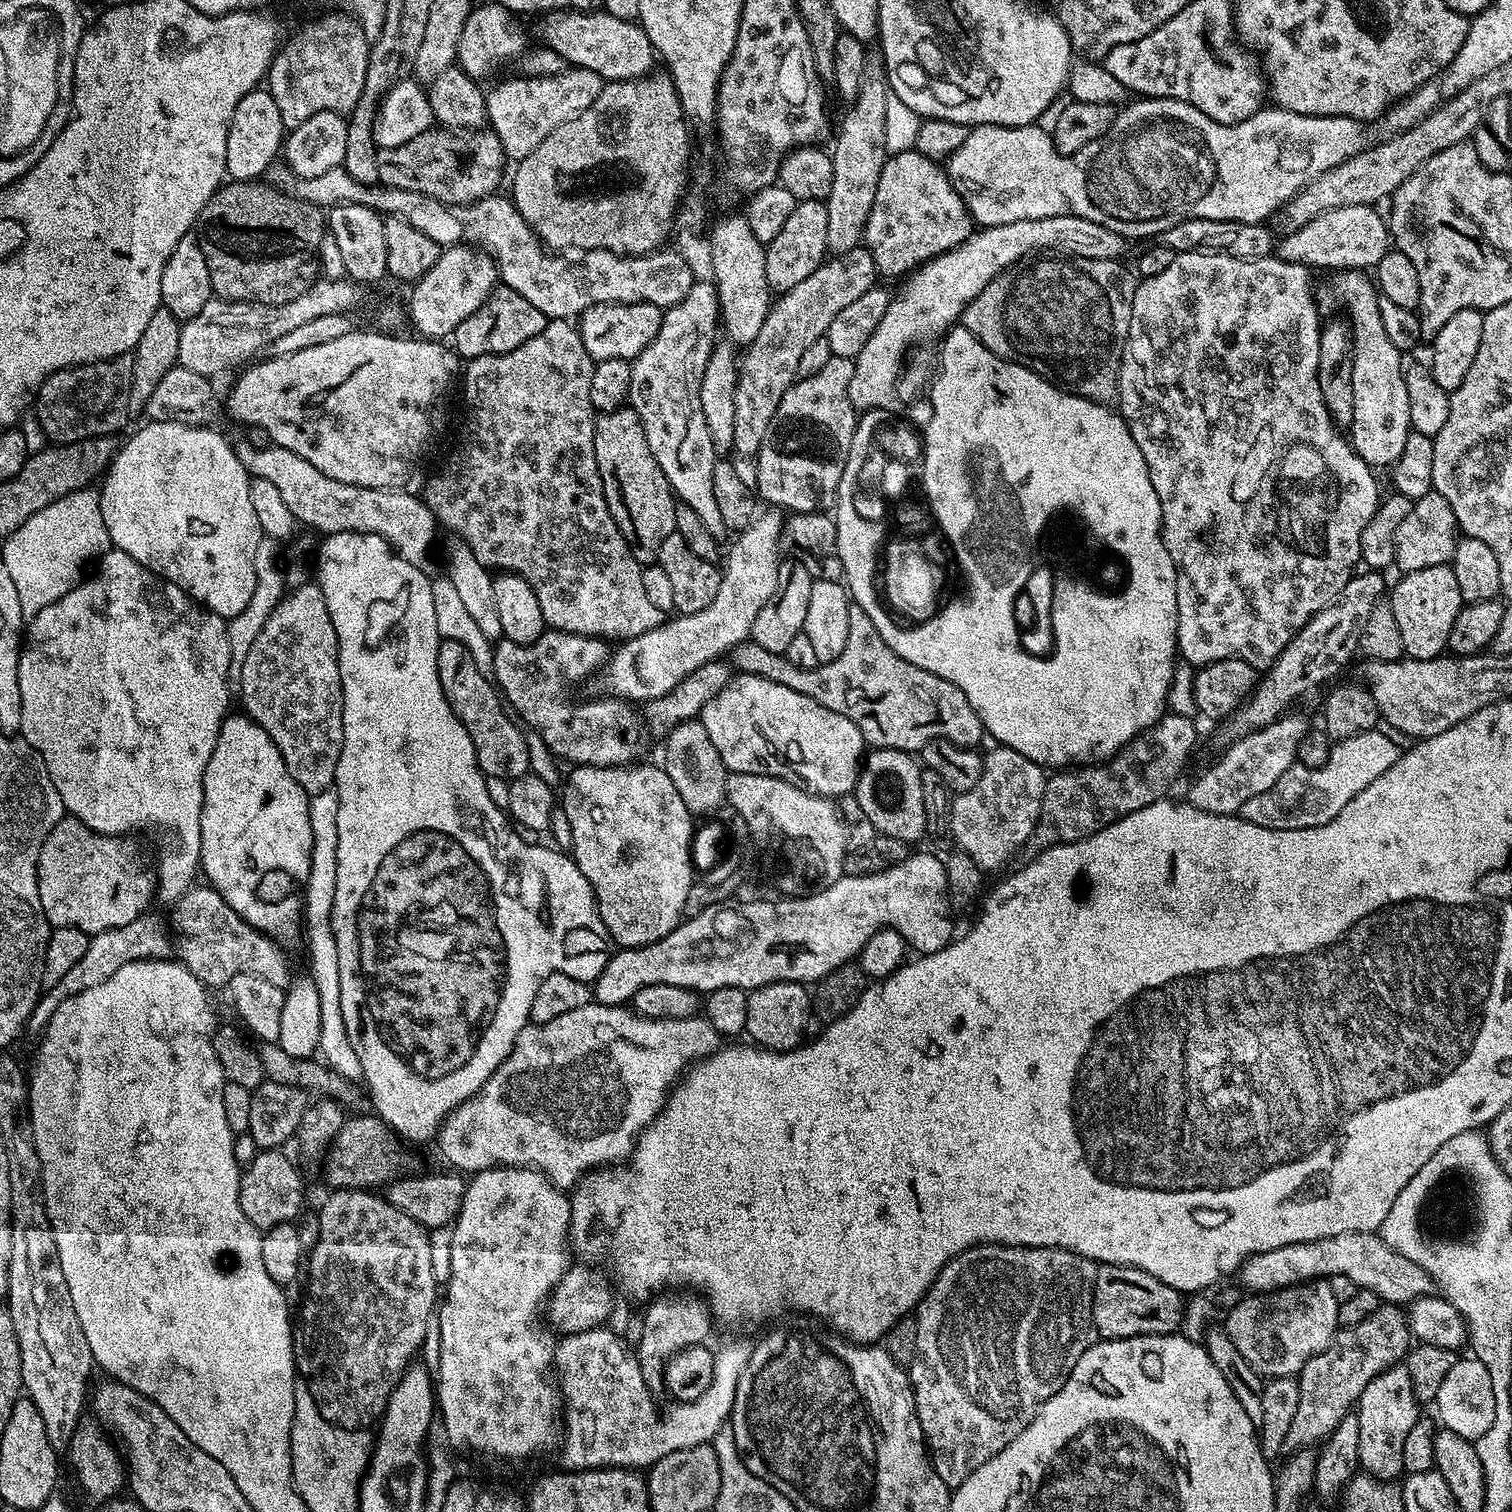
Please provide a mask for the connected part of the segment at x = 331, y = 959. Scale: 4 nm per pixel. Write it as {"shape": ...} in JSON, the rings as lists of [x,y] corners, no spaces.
{"shape":[[[335,790],[317,792],[309,799],[312,857],[310,874],[302,893],[302,936],[308,939],[308,966],[314,986],[318,990],[318,1018],[320,1019],[319,1055],[323,1063],[346,1082],[363,1081],[362,1062],[350,1046],[346,1022],[342,1022],[342,985],[338,975],[338,942],[332,929],[334,882],[338,878],[338,794]]]}

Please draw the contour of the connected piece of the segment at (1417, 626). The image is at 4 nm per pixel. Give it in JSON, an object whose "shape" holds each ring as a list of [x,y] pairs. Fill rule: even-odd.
{"shape":[[[1447,564],[1426,566],[1426,570],[1405,572],[1399,579],[1392,596],[1390,592],[1390,603],[1402,634],[1403,655],[1414,660],[1432,660],[1445,655],[1450,630],[1454,630],[1454,618],[1458,618],[1465,605],[1454,570]]]}

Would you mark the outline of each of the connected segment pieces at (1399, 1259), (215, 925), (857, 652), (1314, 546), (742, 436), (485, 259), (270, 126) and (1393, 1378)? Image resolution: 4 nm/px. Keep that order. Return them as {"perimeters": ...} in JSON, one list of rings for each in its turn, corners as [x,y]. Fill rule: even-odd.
{"perimeters":[[[[1347,1232],[1346,1234],[1334,1234],[1330,1238],[1318,1238],[1314,1242],[1287,1244],[1278,1250],[1266,1250],[1262,1254],[1254,1254],[1238,1269],[1238,1277],[1240,1276],[1241,1282],[1252,1294],[1271,1294],[1279,1292],[1282,1288],[1293,1288],[1295,1284],[1320,1282],[1334,1274],[1346,1274],[1346,1278],[1351,1278],[1357,1288],[1374,1290],[1374,1294],[1378,1294],[1378,1298],[1384,1304],[1407,1306],[1418,1298],[1433,1295],[1434,1292],[1430,1274],[1422,1266],[1415,1265],[1410,1259],[1392,1250],[1376,1232]]],[[[193,886],[181,900],[171,905],[172,936],[176,939],[176,952],[180,963],[185,964],[209,989],[223,989],[234,974],[258,974],[266,982],[287,989],[294,979],[294,971],[288,965],[288,956],[271,936],[250,926],[210,886]]],[[[854,618],[850,622],[850,634],[846,634],[846,650],[834,658],[832,664],[822,664],[818,668],[794,668],[782,654],[755,654],[756,656],[731,657],[730,663],[737,673],[749,672],[762,678],[770,678],[770,682],[778,682],[782,686],[790,686],[790,690],[798,690],[798,694],[806,694],[806,698],[814,698],[826,710],[834,710],[834,714],[842,714],[842,718],[850,718],[854,726],[858,726],[864,735],[865,745],[873,749],[889,748],[909,754],[919,753],[926,742],[931,740],[949,740],[960,748],[975,749],[980,739],[985,739],[984,724],[978,718],[974,706],[954,686],[954,682],[946,682],[946,678],[938,678],[938,674],[930,674],[930,670],[922,670],[922,666],[914,666],[906,662],[878,634],[877,621],[872,618],[860,620]]],[[[1199,251],[1176,254],[1166,270],[1160,274],[1155,274],[1154,277],[1141,279],[1136,286],[1132,317],[1130,318],[1130,330],[1124,343],[1124,353],[1120,359],[1120,402],[1118,411],[1124,417],[1134,442],[1138,442],[1138,450],[1142,450],[1142,458],[1146,458],[1146,470],[1150,474],[1150,482],[1154,482],[1154,494],[1158,494],[1158,502],[1162,510],[1160,536],[1164,539],[1166,550],[1170,550],[1170,558],[1176,567],[1176,597],[1178,598],[1176,646],[1179,655],[1193,666],[1203,666],[1219,660],[1241,660],[1251,664],[1257,670],[1271,668],[1274,661],[1282,654],[1282,650],[1286,650],[1288,643],[1300,633],[1302,626],[1306,626],[1306,622],[1310,622],[1310,618],[1314,618],[1314,614],[1321,612],[1344,589],[1346,582],[1352,580],[1354,573],[1357,571],[1356,564],[1358,566],[1361,563],[1359,544],[1362,542],[1362,532],[1366,529],[1366,524],[1370,522],[1371,516],[1375,514],[1376,508],[1379,507],[1382,501],[1382,493],[1380,494],[1380,488],[1376,485],[1377,473],[1371,464],[1365,462],[1352,449],[1349,437],[1345,433],[1344,436],[1340,433],[1343,431],[1330,418],[1326,402],[1322,398],[1322,391],[1318,386],[1318,352],[1322,319],[1320,320],[1320,312],[1316,309],[1316,296],[1312,293],[1312,276],[1314,276],[1313,269],[1306,267],[1305,264],[1286,262],[1275,254],[1263,256],[1257,260],[1243,260],[1242,258],[1230,258],[1221,252]],[[1332,540],[1352,540],[1352,544],[1335,544]]],[[[862,244],[846,254],[832,256],[820,264],[818,270],[814,270],[803,282],[798,282],[794,289],[779,295],[769,308],[766,320],[758,337],[752,344],[747,345],[745,356],[739,361],[737,372],[738,382],[735,384],[734,394],[734,452],[735,455],[755,457],[760,451],[762,442],[766,438],[766,430],[770,430],[770,422],[777,413],[778,405],[782,402],[782,395],[796,382],[798,361],[802,358],[803,351],[811,343],[823,339],[829,330],[830,323],[839,311],[850,306],[857,298],[864,294],[878,280],[876,263],[868,248]]],[[[463,242],[445,247],[438,262],[434,262],[434,266],[426,270],[421,280],[411,285],[412,297],[408,300],[406,316],[412,319],[412,324],[420,331],[417,333],[421,337],[451,337],[456,327],[466,322],[466,318],[470,318],[470,314],[474,314],[474,310],[478,310],[478,306],[486,302],[486,298],[497,284],[496,262],[491,256]]],[[[263,87],[255,88],[238,106],[234,106],[234,118],[230,118],[230,134],[226,134],[226,173],[232,180],[258,180],[268,167],[277,163],[286,139],[282,114],[278,114],[278,102]]],[[[1403,1363],[1385,1368],[1370,1381],[1366,1390],[1362,1390],[1360,1399],[1354,1405],[1354,1414],[1358,1418],[1360,1468],[1367,1475],[1395,1481],[1404,1472],[1402,1445],[1406,1443],[1406,1434],[1410,1434],[1414,1422],[1421,1419],[1420,1409],[1422,1404],[1415,1396],[1411,1375]]]]}

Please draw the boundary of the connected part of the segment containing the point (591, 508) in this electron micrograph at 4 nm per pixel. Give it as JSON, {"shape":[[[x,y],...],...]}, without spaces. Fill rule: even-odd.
{"shape":[[[549,319],[547,326],[542,330],[542,334],[534,334],[534,338],[530,338],[526,342],[522,342],[522,346],[518,346],[509,352],[502,354],[490,354],[489,356],[474,356],[471,357],[463,365],[462,381],[464,380],[464,433],[460,436],[460,441],[456,444],[456,449],[448,456],[448,461],[437,470],[436,473],[429,475],[425,479],[424,487],[422,489],[422,499],[424,505],[436,515],[437,521],[455,534],[467,548],[472,551],[474,558],[478,558],[478,562],[482,562],[482,566],[489,570],[495,570],[500,574],[515,574],[521,576],[526,582],[530,582],[530,590],[534,590],[534,595],[538,597],[538,606],[542,606],[542,618],[545,625],[549,629],[557,632],[569,632],[570,634],[578,634],[579,636],[597,636],[600,640],[609,642],[623,642],[625,640],[633,640],[638,634],[654,630],[657,626],[657,621],[653,620],[636,620],[636,612],[632,608],[620,608],[620,552],[622,556],[622,541],[620,538],[620,531],[614,522],[614,518],[608,509],[608,503],[604,497],[604,487],[602,486],[602,478],[598,474],[598,462],[594,458],[594,426],[596,425],[597,411],[592,407],[590,402],[590,378],[592,377],[592,369],[594,361],[592,355],[586,350],[586,346],[580,337],[579,327],[571,319],[553,320]]]}

